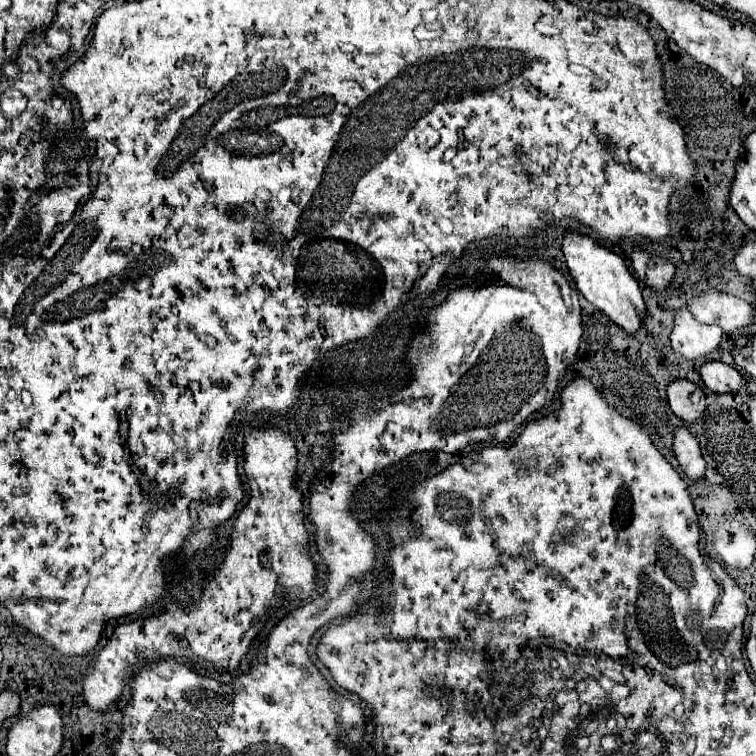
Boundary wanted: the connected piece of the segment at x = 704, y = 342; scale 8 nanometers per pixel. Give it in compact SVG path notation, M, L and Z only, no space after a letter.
M682 307L674 315L674 327L670 333L670 343L676 353L684 359L700 359L708 357L712 351L718 349L722 339L722 327L718 325L704 325L698 323L686 307Z

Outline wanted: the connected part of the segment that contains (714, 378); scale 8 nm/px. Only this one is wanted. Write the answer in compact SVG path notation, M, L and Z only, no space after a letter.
M706 361L700 367L700 379L706 389L714 393L736 393L738 389L744 389L742 375L722 361Z

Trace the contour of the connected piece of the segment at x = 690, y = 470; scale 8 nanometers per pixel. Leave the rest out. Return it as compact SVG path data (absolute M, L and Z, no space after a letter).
M680 427L674 431L674 455L676 455L682 471L690 479L700 479L704 475L706 461L702 459L698 439L686 427Z

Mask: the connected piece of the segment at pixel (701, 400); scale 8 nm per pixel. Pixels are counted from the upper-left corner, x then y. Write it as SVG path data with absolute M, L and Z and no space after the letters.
M674 379L666 387L668 405L676 417L684 421L694 421L706 411L706 397L702 387L694 385L688 379Z

